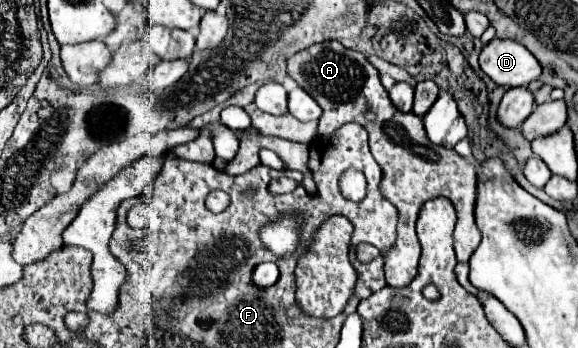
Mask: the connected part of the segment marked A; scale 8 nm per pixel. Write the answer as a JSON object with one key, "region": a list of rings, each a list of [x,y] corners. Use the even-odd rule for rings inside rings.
{"region":[[[326,41],[312,45],[288,59],[288,75],[304,87],[316,103],[324,109],[318,133],[322,137],[332,137],[342,123],[358,123],[370,135],[370,149],[382,171],[382,191],[388,201],[398,209],[398,237],[392,249],[382,253],[386,283],[390,287],[406,287],[418,273],[420,241],[416,235],[416,221],[422,205],[436,197],[448,197],[456,209],[458,221],[454,229],[454,251],[458,261],[468,261],[480,243],[480,231],[474,221],[474,201],[476,201],[476,169],[462,155],[452,149],[434,145],[424,131],[422,117],[430,105],[438,99],[438,85],[434,81],[422,81],[416,85],[414,113],[398,111],[384,85],[380,83],[378,71],[368,63],[368,59],[352,49],[346,49],[338,41]]]}

